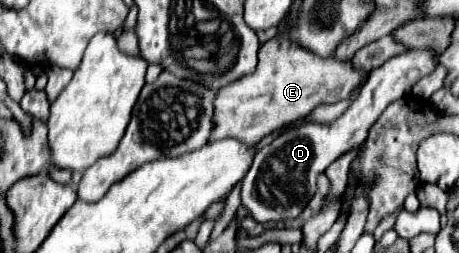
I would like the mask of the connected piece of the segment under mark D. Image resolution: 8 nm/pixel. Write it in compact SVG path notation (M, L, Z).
M409 49L401 55L395 55L369 73L369 79L363 85L359 97L337 121L327 125L305 123L275 137L255 155L251 169L243 179L241 201L247 211L261 223L295 219L313 197L317 175L323 173L327 165L331 165L331 161L335 161L339 155L347 153L355 145L361 145L383 109L387 109L389 103L411 93L413 85L421 77L435 71L435 65L437 57L435 53L431 53L431 49Z

